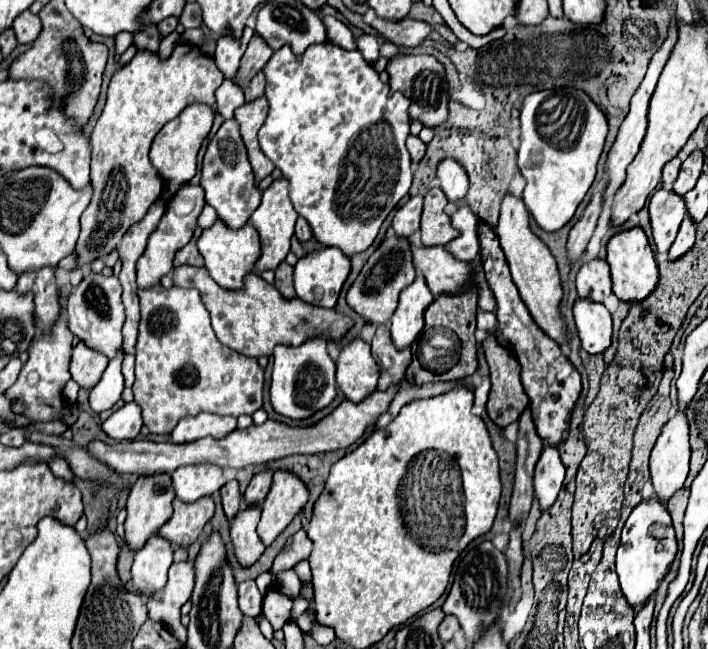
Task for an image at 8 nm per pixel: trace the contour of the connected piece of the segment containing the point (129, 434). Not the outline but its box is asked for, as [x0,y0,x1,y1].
[103,402,141,440]

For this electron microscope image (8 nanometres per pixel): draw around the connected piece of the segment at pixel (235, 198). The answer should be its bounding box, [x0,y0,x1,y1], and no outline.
[201,120,261,228]

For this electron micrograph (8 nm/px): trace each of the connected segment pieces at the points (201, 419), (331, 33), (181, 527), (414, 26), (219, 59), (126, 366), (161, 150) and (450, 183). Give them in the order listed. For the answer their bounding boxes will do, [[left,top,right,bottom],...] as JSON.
[[171,412,237,444],[321,16,356,50],[159,496,215,548],[373,18,431,46],[215,28,253,80],[123,354,135,388],[149,103,213,198],[437,158,469,202]]

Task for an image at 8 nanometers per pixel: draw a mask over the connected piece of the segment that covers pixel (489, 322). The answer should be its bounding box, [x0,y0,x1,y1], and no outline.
[475,310,498,342]

